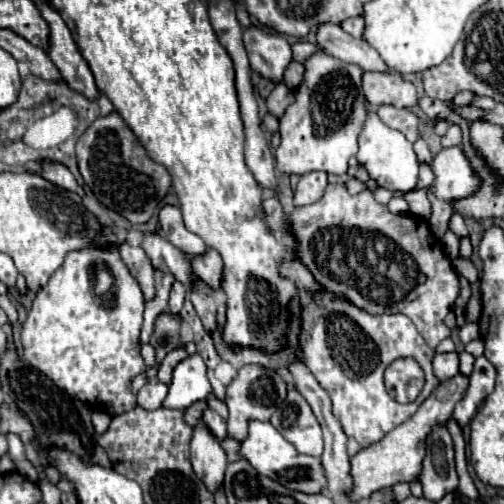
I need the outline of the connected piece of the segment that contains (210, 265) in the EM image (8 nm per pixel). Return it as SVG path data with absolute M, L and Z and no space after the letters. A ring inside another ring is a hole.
M208 250L206 254L202 256L186 256L196 272L196 276L206 282L210 288L218 290L220 288L220 282L222 282L222 258L218 256L218 252L214 250Z

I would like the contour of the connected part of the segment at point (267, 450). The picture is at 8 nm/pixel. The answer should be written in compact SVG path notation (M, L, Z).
M252 422L248 428L248 438L242 442L240 456L246 458L262 476L278 480L282 486L306 494L320 494L326 488L326 474L320 458L300 454L270 422Z

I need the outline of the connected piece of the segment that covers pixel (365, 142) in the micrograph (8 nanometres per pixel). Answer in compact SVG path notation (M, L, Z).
M368 112L364 128L358 136L358 162L368 170L368 174L386 190L402 190L402 192L410 192L414 190L416 182L418 182L418 158L414 154L412 142L406 140L406 136L402 136L402 132L386 126L376 112Z

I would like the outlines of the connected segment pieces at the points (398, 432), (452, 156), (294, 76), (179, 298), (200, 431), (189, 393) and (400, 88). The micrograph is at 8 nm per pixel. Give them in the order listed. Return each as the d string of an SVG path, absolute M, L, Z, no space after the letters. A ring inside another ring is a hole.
M458 374L446 382L440 382L438 388L424 400L424 404L418 408L418 412L396 426L392 432L388 432L380 442L362 448L354 458L352 458L352 478L354 478L354 492L352 500L366 500L368 494L390 488L398 482L414 482L420 478L422 470L422 452L426 452L426 436L434 430L436 424L446 426L446 422L452 418L454 406L462 396L466 394L468 388L468 376Z
M458 146L444 148L440 154L434 156L434 160L432 160L430 166L432 166L432 172L434 172L436 180L434 180L434 184L428 190L434 192L434 196L440 198L440 200L458 200L458 198L464 198L464 196L472 194L480 186L480 178L470 170L470 162L466 160L466 156L462 154L462 150Z
M292 62L288 68L286 68L286 74L284 74L284 84L288 88L298 88L298 84L302 82L304 75L304 67L299 62Z
M174 282L168 300L169 311L178 314L184 305L184 298L186 298L186 288L180 282Z
M198 426L194 428L192 438L192 468L196 476L210 488L212 494L218 492L224 480L226 470L226 452L222 450L220 442L208 432L208 428Z
M198 354L182 360L174 370L174 378L170 384L170 392L164 400L164 408L184 410L198 400L206 400L206 396L212 392L206 370L208 368Z
M364 72L362 90L364 90L364 96L370 106L392 104L396 108L410 108L418 102L414 84L404 80L396 72L390 72L390 74Z

